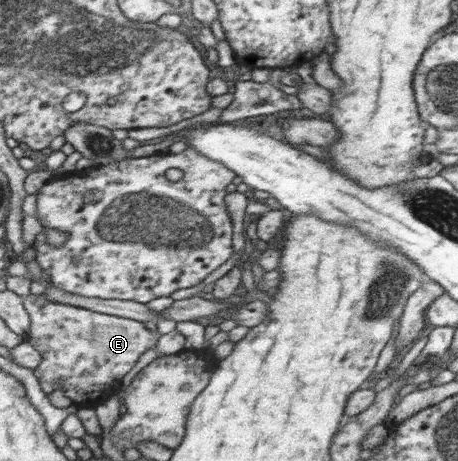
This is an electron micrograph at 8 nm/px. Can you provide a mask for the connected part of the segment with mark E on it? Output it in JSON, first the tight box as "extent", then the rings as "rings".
{"extent":[23,294,162,404],"rings":[[[44,294],[27,295],[23,305],[30,318],[30,331],[24,340],[42,354],[40,365],[33,369],[42,391],[48,395],[60,386],[64,397],[74,404],[101,399],[108,388],[116,388],[140,354],[156,349],[162,336],[158,330],[152,336],[140,321],[52,302]]]}

